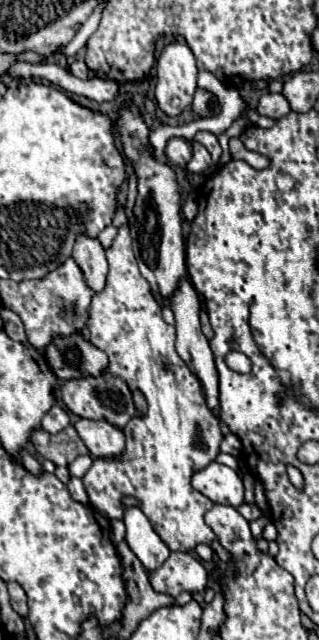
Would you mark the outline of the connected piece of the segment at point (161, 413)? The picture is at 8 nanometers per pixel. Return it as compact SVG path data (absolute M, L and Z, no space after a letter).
M121 229L121 231L117 233L113 245L107 249L107 261L109 261L107 285L105 285L105 289L103 289L101 293L97 293L97 295L93 297L91 309L89 309L89 319L87 319L89 341L91 341L95 347L99 347L101 351L107 353L107 357L109 357L109 367L107 367L107 369L109 369L113 375L119 375L121 379L125 379L125 383L127 383L131 389L139 389L139 391L145 395L149 409L147 409L147 413L145 413L143 417L131 419L131 421L125 425L123 431L125 431L125 435L127 435L127 449L123 451L123 455L119 455L119 457L115 457L115 459L113 459L113 457L95 459L93 465L91 465L91 469L85 473L83 483L85 483L85 489L87 489L87 495L89 495L91 503L93 503L93 499L99 499L99 495L109 495L109 489L127 489L127 495L133 495L133 497L137 497L137 499L141 501L141 511L145 513L145 517L149 517L149 521L151 521L155 533L165 541L165 545L167 545L171 551L195 551L197 545L201 545L201 543L213 543L213 539L215 539L215 533L213 533L213 531L205 525L205 521L203 521L203 515L213 507L213 501L207 499L203 493L199 493L197 489L193 489L191 477L193 477L199 469L205 469L205 467L207 467L211 461L215 461L215 457L219 455L219 443L221 443L221 439L223 439L221 429L219 429L219 421L217 421L217 419L213 417L213 413L209 411L199 381L195 379L195 375L187 369L187 365L183 363L183 359L181 359L181 357L177 355L177 351L175 351L175 327L173 327L173 325L167 325L167 323L163 321L163 317L161 317L161 307L159 307L159 303L155 301L149 283L147 283L147 281L141 277L141 273L139 273L139 267L137 267L133 249L131 249L131 235L129 235L129 231Z

